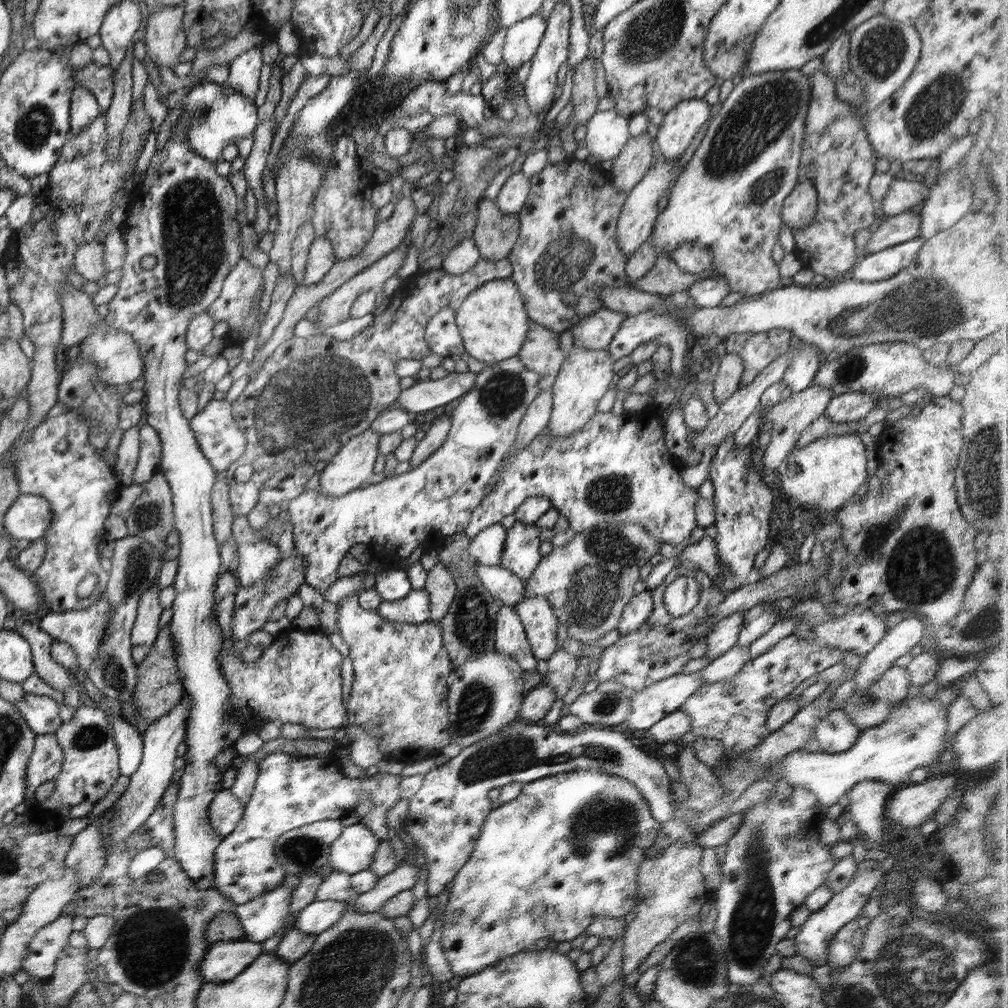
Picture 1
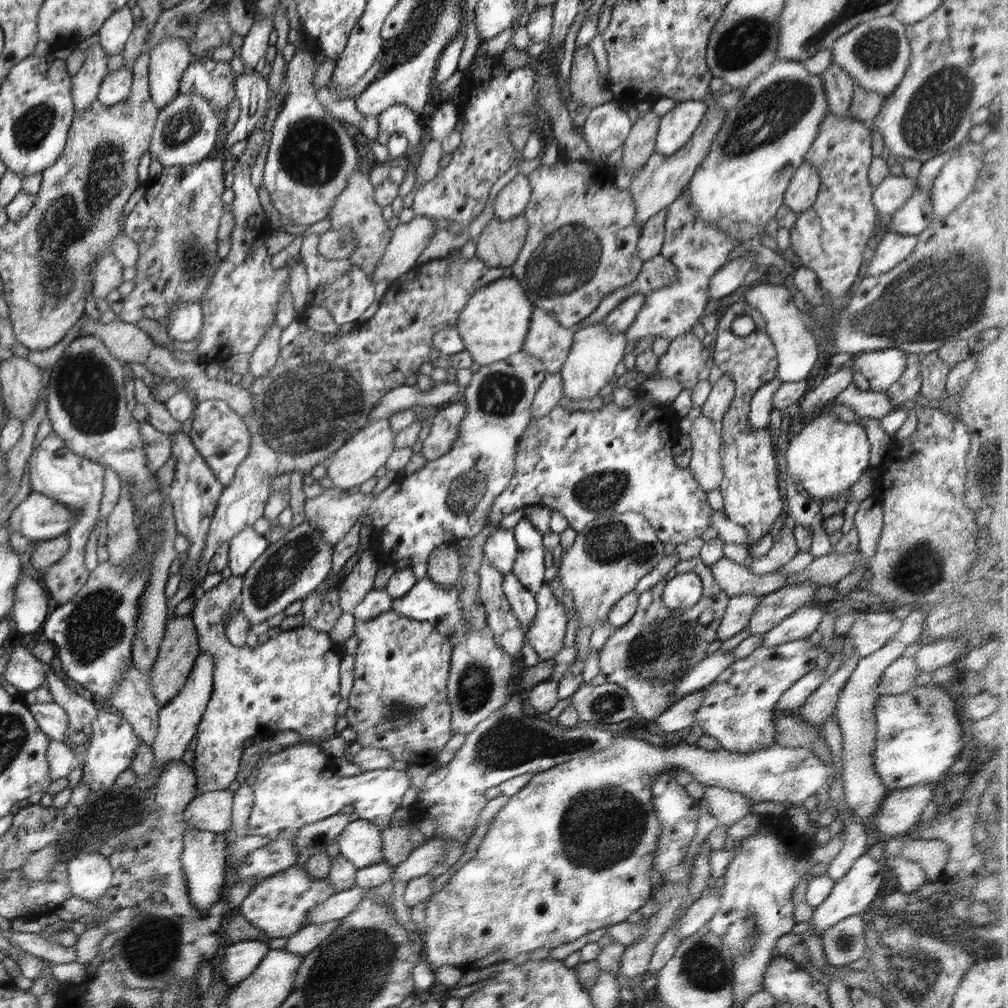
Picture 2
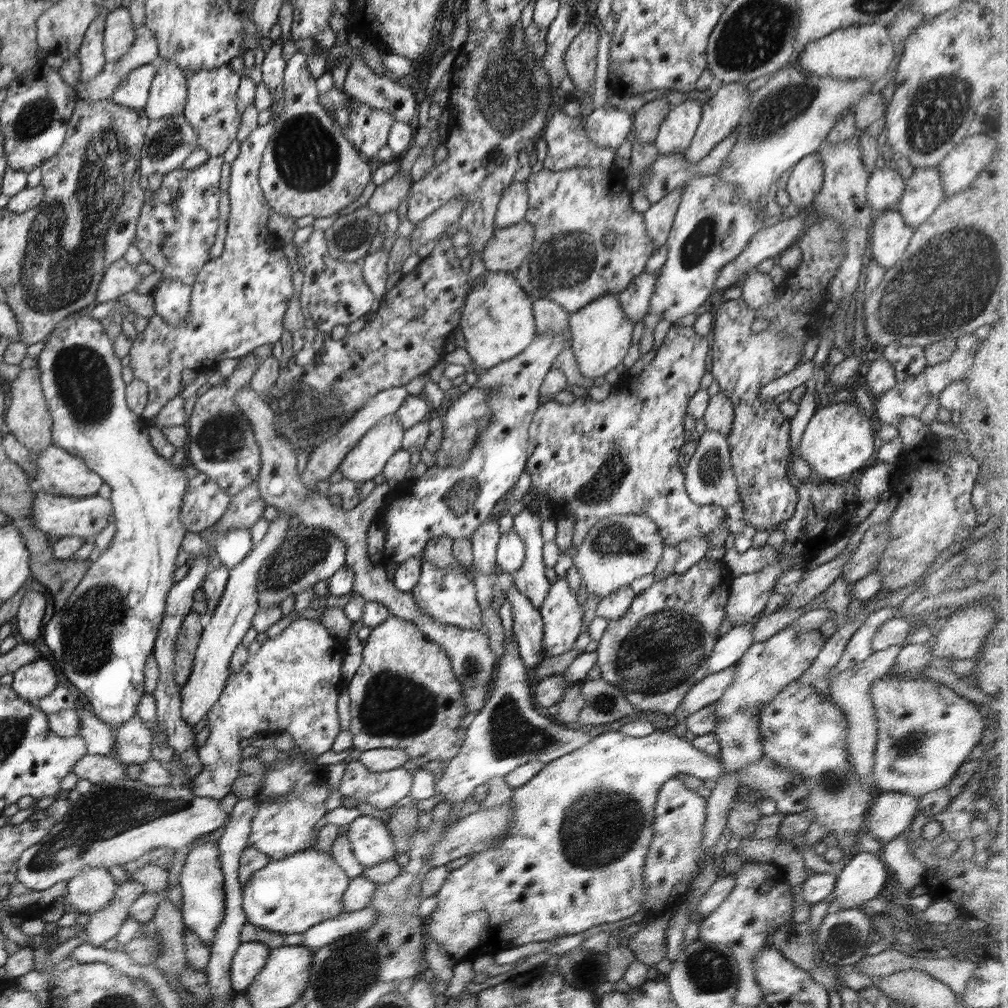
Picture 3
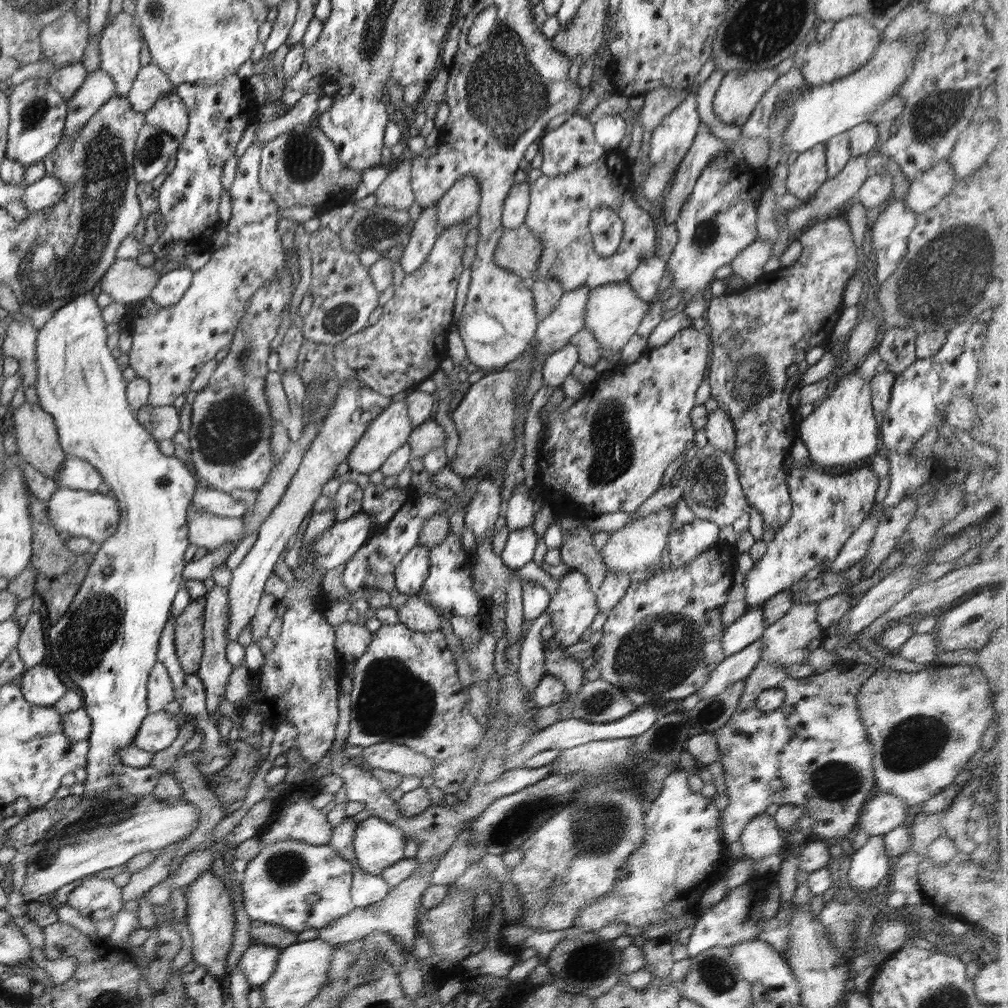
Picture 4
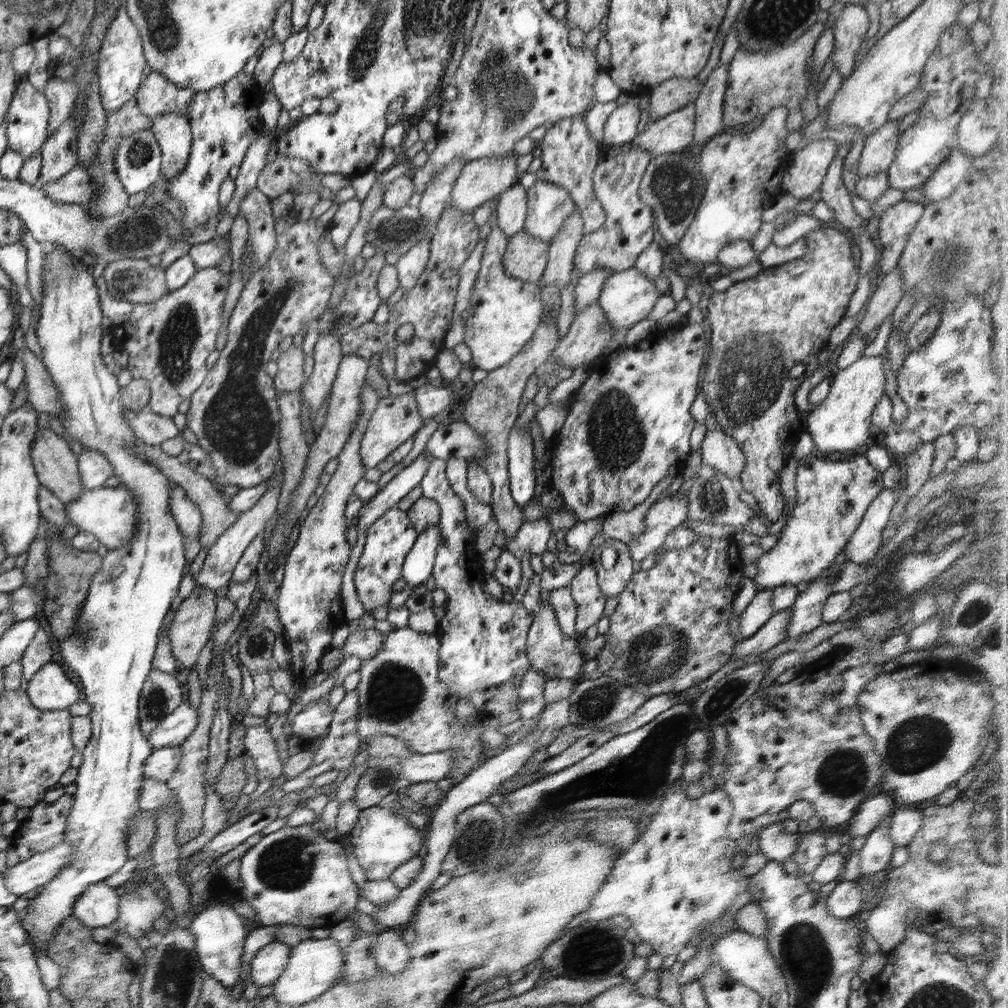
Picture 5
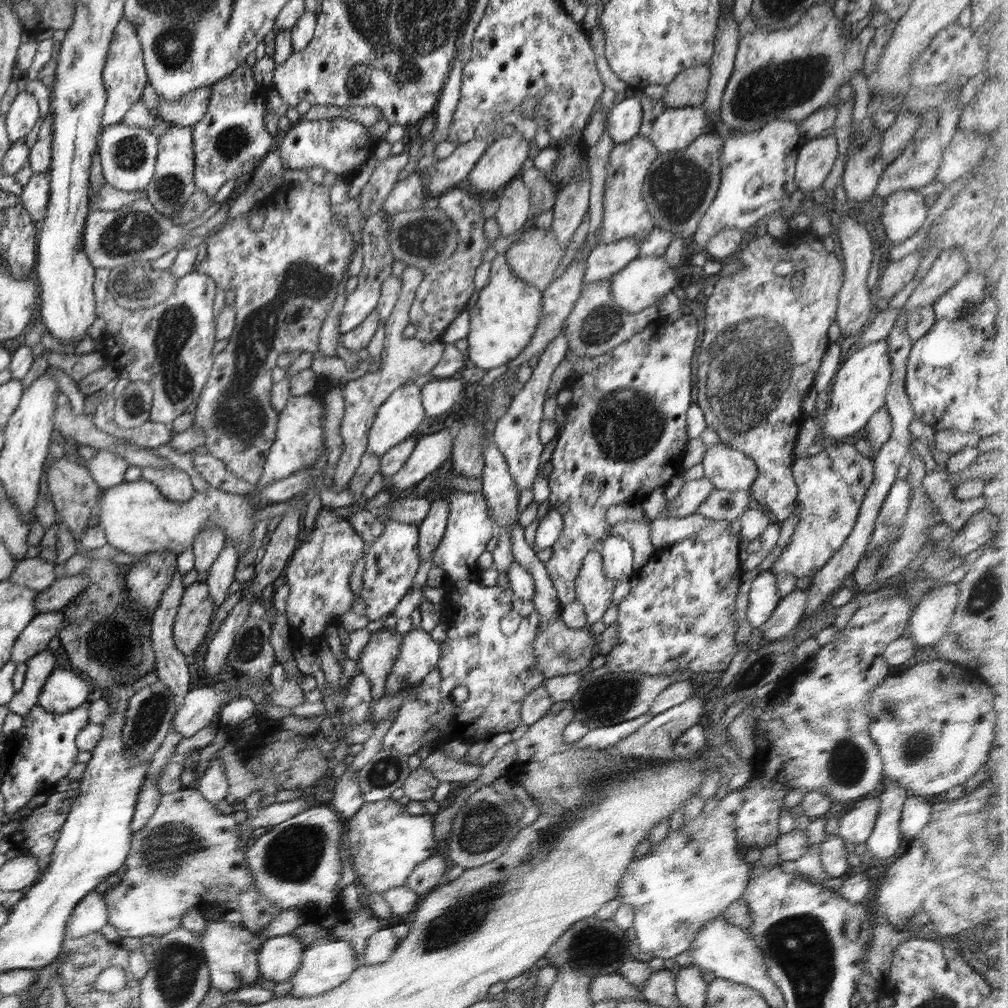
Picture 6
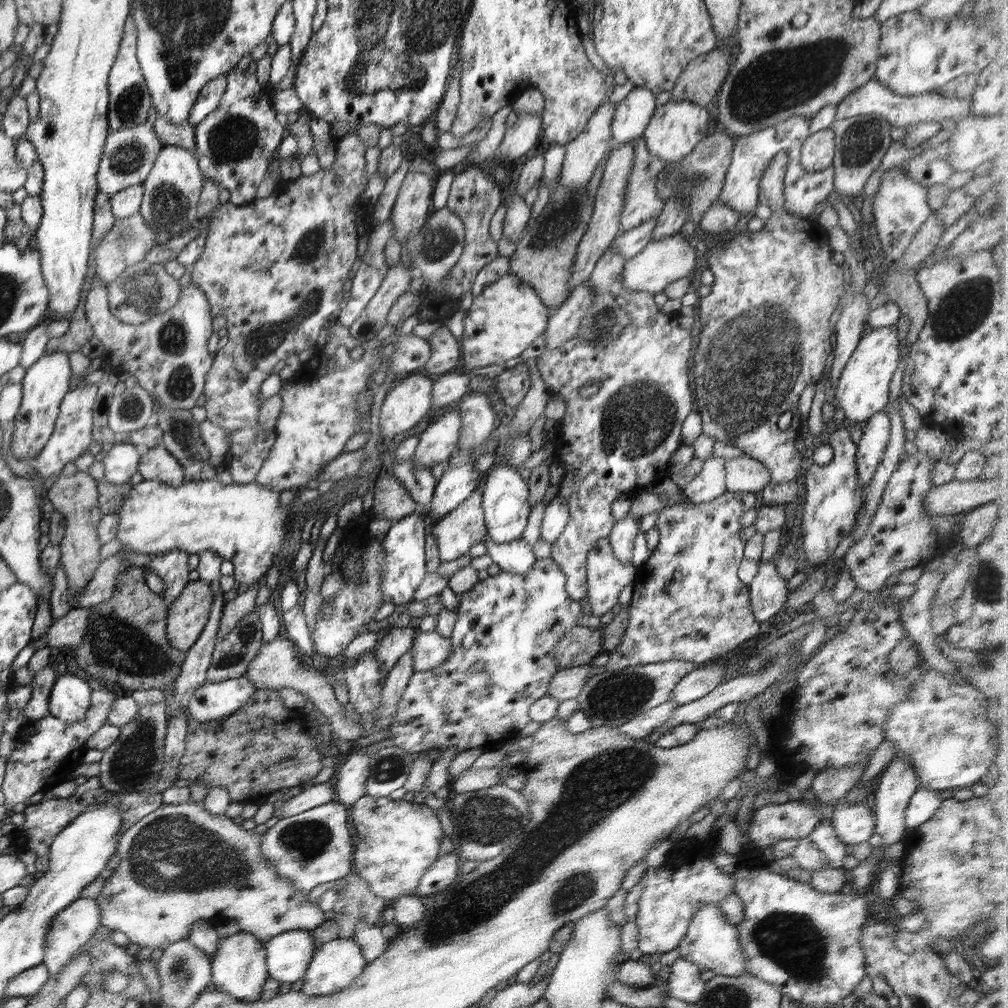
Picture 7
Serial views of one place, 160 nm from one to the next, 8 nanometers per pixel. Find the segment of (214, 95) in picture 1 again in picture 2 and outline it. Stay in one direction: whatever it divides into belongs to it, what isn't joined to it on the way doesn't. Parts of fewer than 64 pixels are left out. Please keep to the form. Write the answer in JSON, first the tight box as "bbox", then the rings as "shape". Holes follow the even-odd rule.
{"bbox":[150,93,219,167],"shape":[[[198,93],[179,94],[173,103],[160,110],[157,127],[150,143],[151,158],[163,167],[191,165],[208,158],[216,148],[216,133],[219,119],[216,109]]]}

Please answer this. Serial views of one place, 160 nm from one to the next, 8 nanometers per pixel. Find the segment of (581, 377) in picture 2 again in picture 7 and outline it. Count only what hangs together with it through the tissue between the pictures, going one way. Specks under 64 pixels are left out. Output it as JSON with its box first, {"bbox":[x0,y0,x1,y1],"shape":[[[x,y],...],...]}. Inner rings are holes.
{"bbox":[622,232,696,295],"shape":[[[680,232],[658,240],[652,239],[642,249],[642,252],[625,262],[622,285],[634,292],[651,292],[652,295],[656,295],[662,292],[668,284],[692,275],[694,266],[696,266],[696,257],[696,248],[691,246],[688,237],[682,236]]]}

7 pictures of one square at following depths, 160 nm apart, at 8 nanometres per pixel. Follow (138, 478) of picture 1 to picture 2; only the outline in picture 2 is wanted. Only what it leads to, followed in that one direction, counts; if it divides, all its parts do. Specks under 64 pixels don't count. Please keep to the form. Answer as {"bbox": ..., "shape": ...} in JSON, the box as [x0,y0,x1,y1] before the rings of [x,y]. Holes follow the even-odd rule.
{"bbox":[141,422,172,473],"shape":[[[149,422],[141,423],[141,436],[145,442],[145,454],[148,458],[149,469],[156,473],[171,458],[172,440]]]}

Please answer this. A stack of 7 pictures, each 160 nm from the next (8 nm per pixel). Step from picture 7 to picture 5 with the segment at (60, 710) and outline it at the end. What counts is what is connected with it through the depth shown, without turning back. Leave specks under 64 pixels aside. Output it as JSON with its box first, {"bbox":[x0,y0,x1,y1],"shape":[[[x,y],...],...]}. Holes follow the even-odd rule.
{"bbox":[26,661,80,711],"shape":[[[52,661],[29,679],[26,692],[35,706],[46,711],[68,709],[80,700],[80,688]]]}

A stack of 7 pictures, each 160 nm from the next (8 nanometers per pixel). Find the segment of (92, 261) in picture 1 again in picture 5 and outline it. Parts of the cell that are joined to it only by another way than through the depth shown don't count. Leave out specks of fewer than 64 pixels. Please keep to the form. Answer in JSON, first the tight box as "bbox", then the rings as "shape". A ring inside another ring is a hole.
{"bbox":[103,259,168,304],"shape":[[[146,259],[116,260],[107,263],[103,272],[108,291],[117,300],[130,301],[133,304],[148,304],[162,298],[168,291],[165,270],[160,266],[152,266]]]}

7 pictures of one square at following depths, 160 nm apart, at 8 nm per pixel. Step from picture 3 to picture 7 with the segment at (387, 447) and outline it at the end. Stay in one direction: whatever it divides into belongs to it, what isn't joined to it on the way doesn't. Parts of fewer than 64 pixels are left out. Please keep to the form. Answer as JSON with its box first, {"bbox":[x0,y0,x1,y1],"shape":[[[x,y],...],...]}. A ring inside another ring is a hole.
{"bbox":[380,373,432,444],"shape":[[[427,373],[403,378],[391,388],[380,408],[380,436],[385,444],[396,435],[416,426],[430,410],[432,383]]]}

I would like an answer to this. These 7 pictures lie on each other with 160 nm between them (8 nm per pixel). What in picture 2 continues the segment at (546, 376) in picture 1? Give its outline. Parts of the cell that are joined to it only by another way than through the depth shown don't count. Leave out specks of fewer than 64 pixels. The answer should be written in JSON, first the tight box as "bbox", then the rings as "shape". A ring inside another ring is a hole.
{"bbox":[522,307,574,374],"shape":[[[534,307],[522,351],[542,362],[547,374],[559,374],[571,352],[574,329],[562,326],[554,316]]]}

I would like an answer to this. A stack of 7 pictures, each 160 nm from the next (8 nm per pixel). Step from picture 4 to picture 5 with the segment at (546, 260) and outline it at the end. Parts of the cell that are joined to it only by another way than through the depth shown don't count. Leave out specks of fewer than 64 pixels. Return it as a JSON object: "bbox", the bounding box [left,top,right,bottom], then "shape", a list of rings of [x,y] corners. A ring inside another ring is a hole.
{"bbox":[525,143,657,275],"shape":[[[632,143],[606,146],[593,172],[593,189],[601,202],[606,220],[593,233],[583,235],[576,249],[574,264],[581,275],[594,269],[608,269],[611,274],[635,266],[638,255],[657,238],[653,210],[640,200],[638,191],[652,154]],[[537,179],[527,190],[525,230],[550,243],[565,220],[577,211],[577,206],[570,198],[571,194],[565,188]]]}

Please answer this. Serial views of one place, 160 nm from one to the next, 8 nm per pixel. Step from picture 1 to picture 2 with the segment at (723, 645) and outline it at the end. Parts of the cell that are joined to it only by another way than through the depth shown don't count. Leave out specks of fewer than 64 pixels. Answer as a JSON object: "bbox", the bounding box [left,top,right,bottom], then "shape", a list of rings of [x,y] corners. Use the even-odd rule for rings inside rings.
{"bbox":[717,593,761,642],"shape":[[[744,593],[740,596],[729,597],[720,626],[717,640],[724,642],[748,626],[756,607],[760,604],[761,596]]]}

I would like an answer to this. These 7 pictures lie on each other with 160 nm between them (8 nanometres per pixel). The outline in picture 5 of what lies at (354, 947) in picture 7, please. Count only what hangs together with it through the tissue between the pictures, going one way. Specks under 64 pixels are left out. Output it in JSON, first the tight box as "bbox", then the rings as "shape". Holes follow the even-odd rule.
{"bbox":[272,938,344,1006],"shape":[[[324,938],[324,940],[306,939],[300,942],[300,944],[294,945],[291,947],[287,967],[274,984],[272,995],[275,996],[278,1003],[289,1004],[290,1006],[300,1006],[318,998],[329,988],[333,987],[335,984],[334,980],[342,972],[342,960],[344,960],[342,956],[342,947],[332,938]]]}

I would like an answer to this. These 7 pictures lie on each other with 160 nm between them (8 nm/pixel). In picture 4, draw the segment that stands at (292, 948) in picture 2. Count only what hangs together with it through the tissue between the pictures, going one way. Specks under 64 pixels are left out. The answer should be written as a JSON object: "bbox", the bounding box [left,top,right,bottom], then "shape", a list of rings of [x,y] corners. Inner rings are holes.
{"bbox":[317,862,437,947],"shape":[[[428,862],[422,870],[414,871],[405,881],[391,887],[390,892],[384,900],[364,908],[355,907],[352,913],[335,919],[330,925],[319,930],[317,939],[329,942],[336,947],[338,943],[349,945],[355,939],[365,939],[370,933],[380,931],[387,933],[394,939],[402,940],[406,946],[412,946],[414,936],[419,936],[419,933],[414,932],[414,929],[418,929],[416,919],[420,918],[419,912],[422,895],[432,885],[431,874],[436,869],[436,866],[437,864],[430,864]]]}

